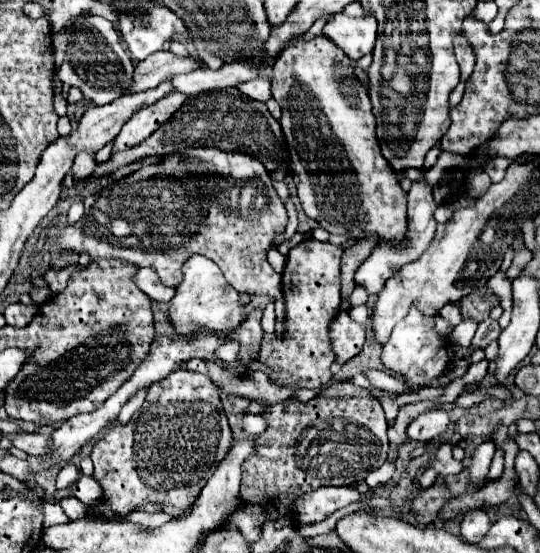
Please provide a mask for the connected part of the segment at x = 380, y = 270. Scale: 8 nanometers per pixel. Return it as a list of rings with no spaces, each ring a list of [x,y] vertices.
[[[414,181],[412,189],[408,191],[408,229],[406,229],[406,237],[404,241],[380,241],[376,245],[376,249],[372,251],[372,255],[362,263],[362,267],[356,271],[356,283],[364,285],[366,291],[370,295],[380,293],[384,283],[392,277],[392,273],[398,269],[398,265],[410,263],[414,261],[432,241],[434,231],[436,231],[436,219],[434,219],[434,211],[436,211],[436,203],[432,197],[432,189],[426,185],[426,181]]]

